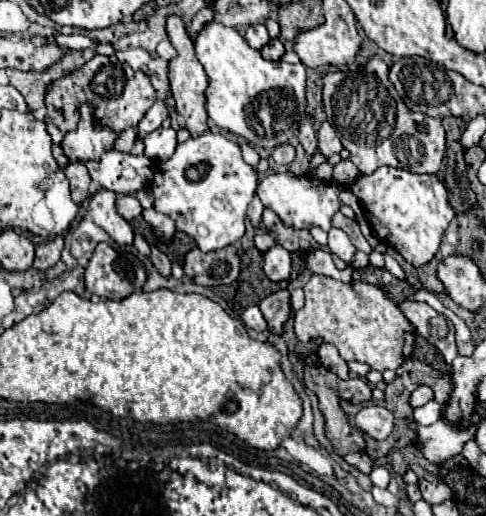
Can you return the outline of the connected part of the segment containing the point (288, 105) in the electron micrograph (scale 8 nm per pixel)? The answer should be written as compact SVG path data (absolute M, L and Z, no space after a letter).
M216 20L204 24L204 28L198 32L198 38L194 40L194 46L196 46L196 56L210 78L210 84L206 88L206 110L208 110L208 116L216 122L216 126L226 128L228 132L252 144L260 144L264 148L276 148L288 142L292 136L296 136L300 114L306 114L307 73L306 67L301 62L289 64L282 60L280 62L264 60L258 50L248 46L244 36L236 28L228 28Z

